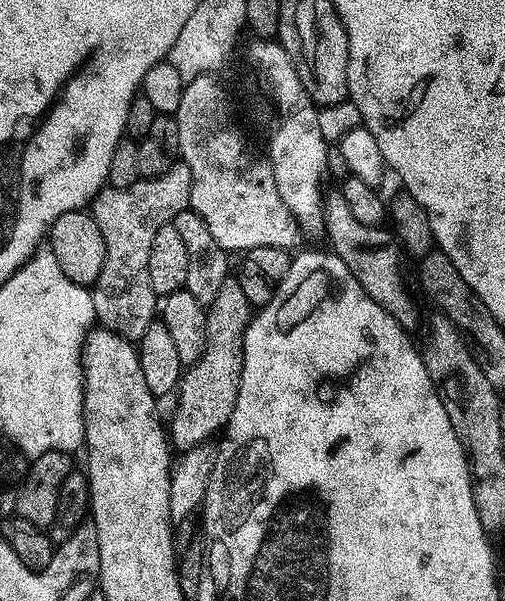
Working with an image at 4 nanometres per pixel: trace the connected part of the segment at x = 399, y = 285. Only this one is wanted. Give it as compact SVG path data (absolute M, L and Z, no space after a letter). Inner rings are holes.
M337 194L330 200L328 197L325 232L333 246L332 255L345 265L345 271L352 274L355 282L359 282L362 293L368 296L372 303L383 306L383 310L391 314L391 318L395 318L399 326L413 330L421 320L421 312L417 309L417 300L413 297L408 282L405 281L405 268L401 265L402 246L394 233L386 228L359 222L359 218L352 216L344 195Z

